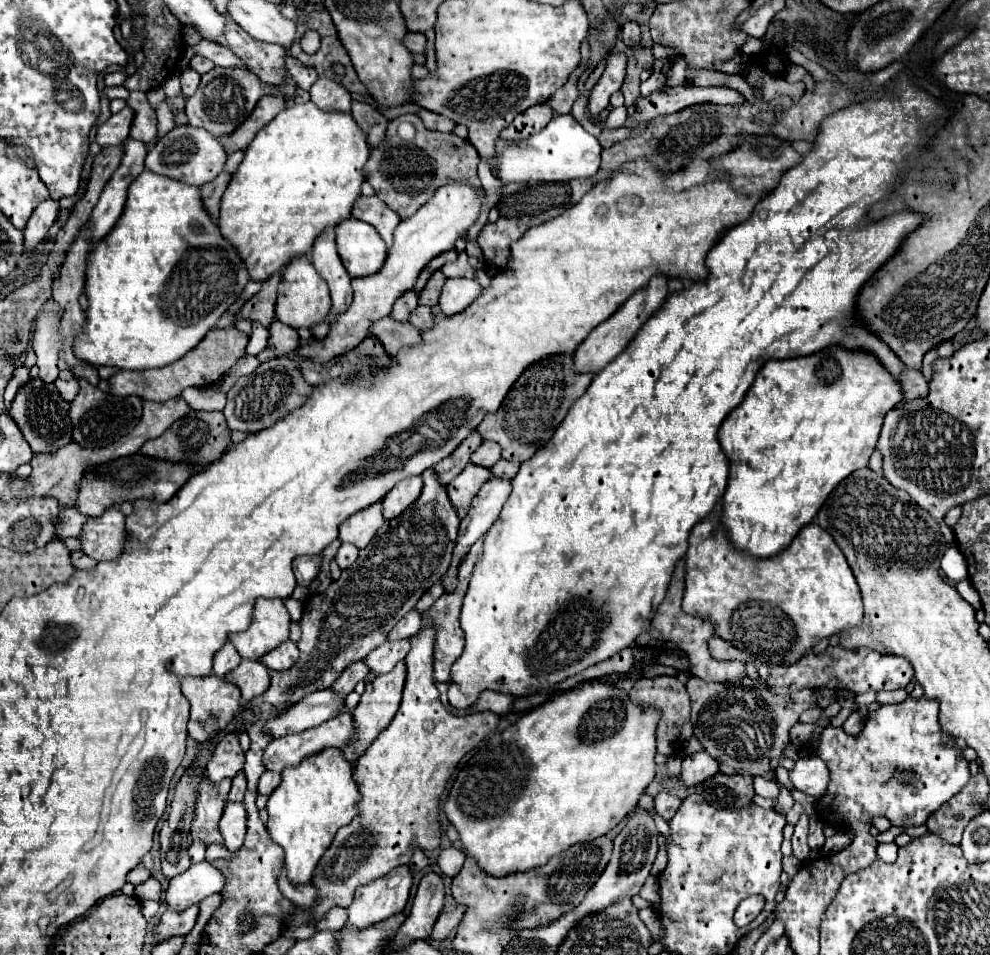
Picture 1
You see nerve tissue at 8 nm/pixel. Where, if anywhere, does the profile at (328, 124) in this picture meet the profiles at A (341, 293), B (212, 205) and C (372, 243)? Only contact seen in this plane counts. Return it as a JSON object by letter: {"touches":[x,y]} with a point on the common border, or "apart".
{"A":{"touches":[319,237]},"B":{"touches":[222,196]},"C":{"touches":[342,222]}}

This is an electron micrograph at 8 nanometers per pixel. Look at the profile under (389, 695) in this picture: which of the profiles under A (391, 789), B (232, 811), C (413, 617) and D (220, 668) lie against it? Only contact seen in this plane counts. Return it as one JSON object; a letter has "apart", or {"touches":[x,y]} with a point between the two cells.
{"A":{"touches":[397,709]},"B":"apart","C":"apart","D":"apart"}

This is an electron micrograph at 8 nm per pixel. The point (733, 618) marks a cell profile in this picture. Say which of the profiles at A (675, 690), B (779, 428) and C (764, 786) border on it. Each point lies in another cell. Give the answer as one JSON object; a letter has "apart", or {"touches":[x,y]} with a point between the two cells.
{"A":"apart","B":{"touches":[746,552]},"C":"apart"}

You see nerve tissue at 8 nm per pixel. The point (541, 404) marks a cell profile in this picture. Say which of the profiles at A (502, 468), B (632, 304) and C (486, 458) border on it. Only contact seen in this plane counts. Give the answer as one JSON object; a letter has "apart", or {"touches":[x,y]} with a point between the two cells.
{"A":{"touches":[510,460]},"B":{"touches":[580,371]},"C":{"touches":[497,444]}}

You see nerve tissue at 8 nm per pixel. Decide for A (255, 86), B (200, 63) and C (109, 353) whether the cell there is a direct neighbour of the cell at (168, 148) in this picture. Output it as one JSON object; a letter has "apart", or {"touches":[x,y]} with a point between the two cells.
{"A":{"touches":[203,128]},"B":"apart","C":{"touches":[171,177]}}

